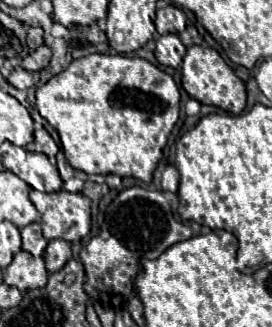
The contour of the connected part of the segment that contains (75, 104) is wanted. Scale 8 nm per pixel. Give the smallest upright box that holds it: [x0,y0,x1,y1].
[36,53,180,183]

